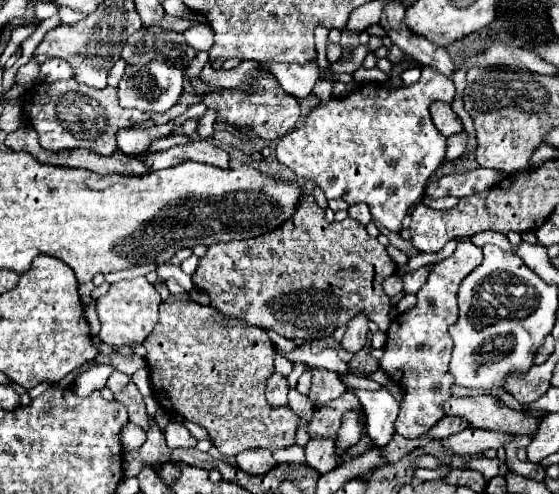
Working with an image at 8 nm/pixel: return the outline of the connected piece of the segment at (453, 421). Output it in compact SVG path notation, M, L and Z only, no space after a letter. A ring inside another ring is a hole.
M445 416L439 424L435 424L435 426L429 430L429 434L431 434L433 438L437 438L437 440L443 440L443 438L447 438L447 436L451 436L451 434L457 434L457 432L469 428L469 426L471 426L471 424L469 424L467 420L463 420L463 418L459 418L459 416Z

